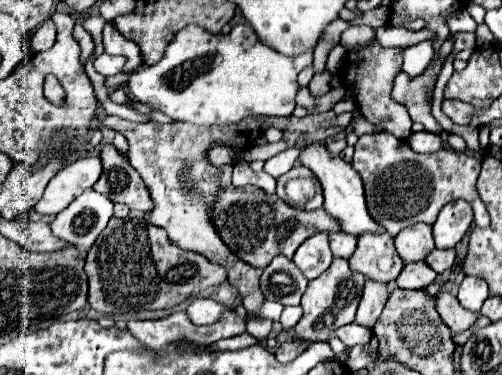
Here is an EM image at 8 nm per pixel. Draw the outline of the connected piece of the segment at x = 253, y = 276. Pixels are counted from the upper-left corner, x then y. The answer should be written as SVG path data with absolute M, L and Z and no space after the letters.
M107 116L103 120L105 126L113 128L115 132L123 132L129 150L127 158L131 160L131 166L139 172L143 178L145 186L149 188L151 200L153 200L153 210L145 214L147 222L163 228L171 242L175 242L183 250L197 252L211 260L213 264L219 264L227 270L229 282L239 290L243 306L247 312L257 312L261 310L265 296L259 290L259 276L261 270L249 266L247 262L239 260L227 244L221 240L217 228L211 222L211 210L217 200L217 192L221 188L221 168L213 166L207 160L207 152L213 148L215 142L221 142L223 146L231 148L235 156L241 156L243 150L251 148L255 140L263 132L263 124L275 124L275 128L285 130L289 126L291 116L265 116L265 118L247 118L239 124L229 124L229 126L193 126L193 124L165 124L159 126L155 122L129 122L119 116Z

